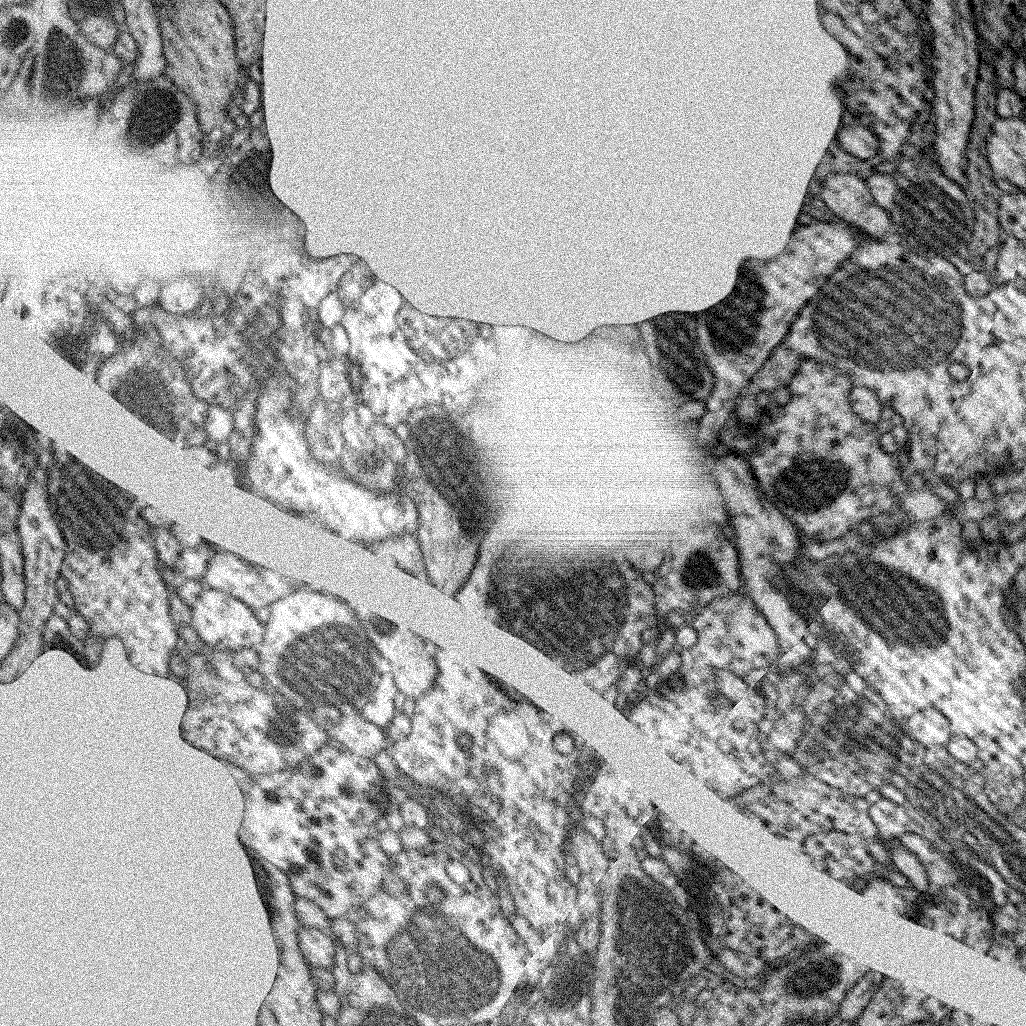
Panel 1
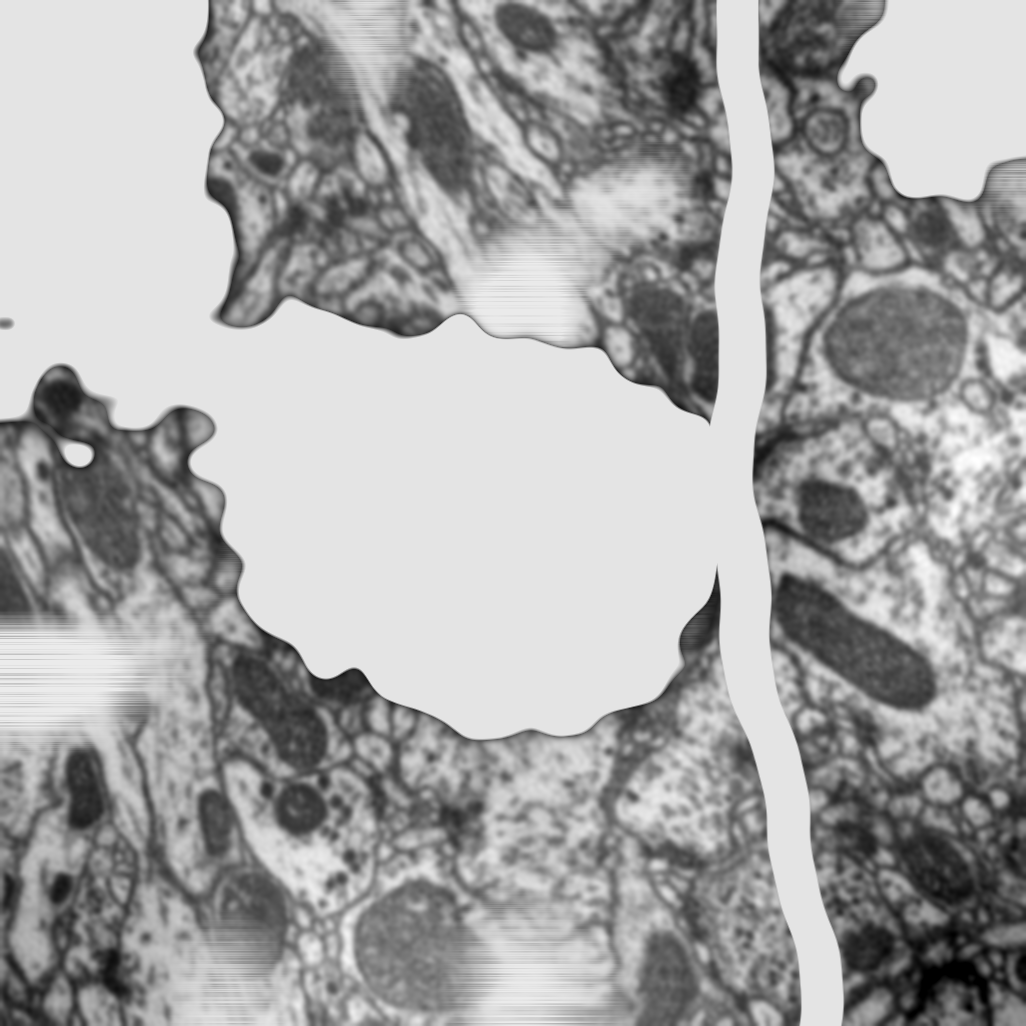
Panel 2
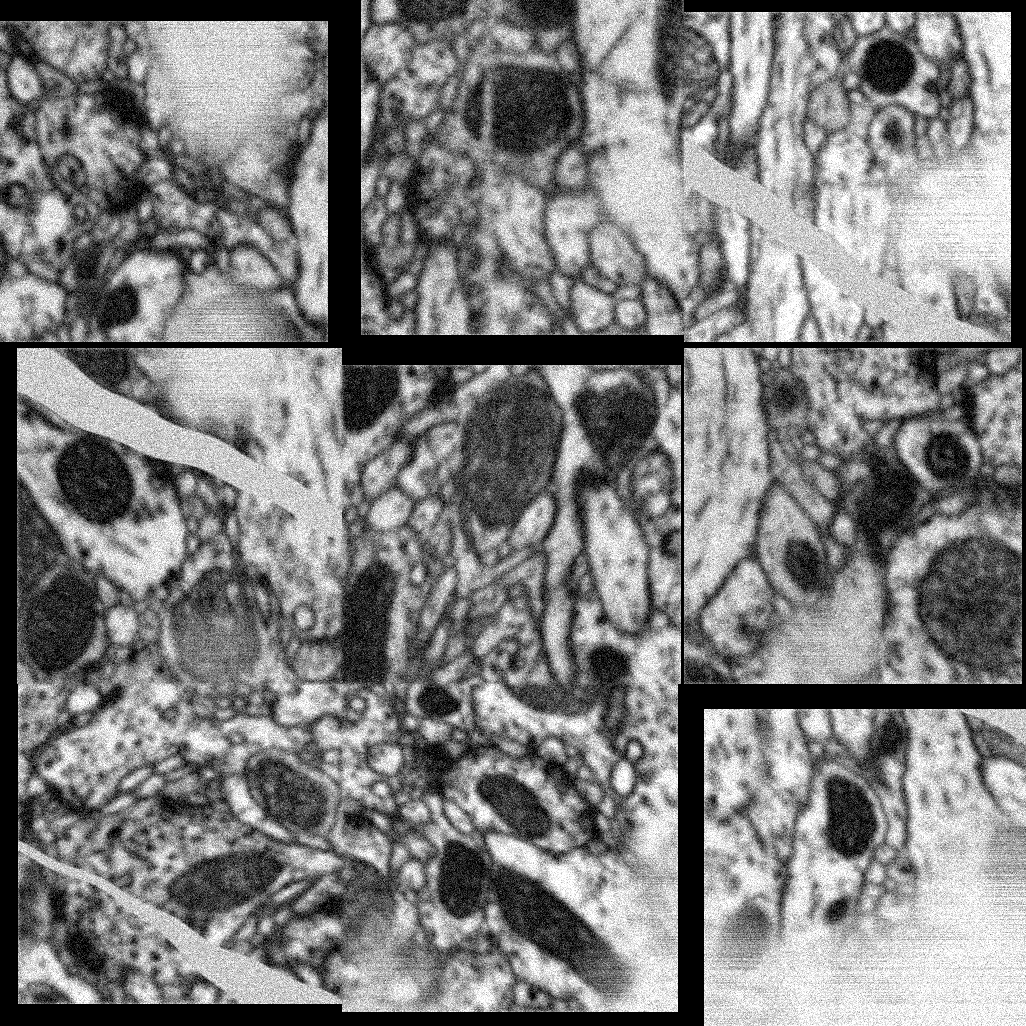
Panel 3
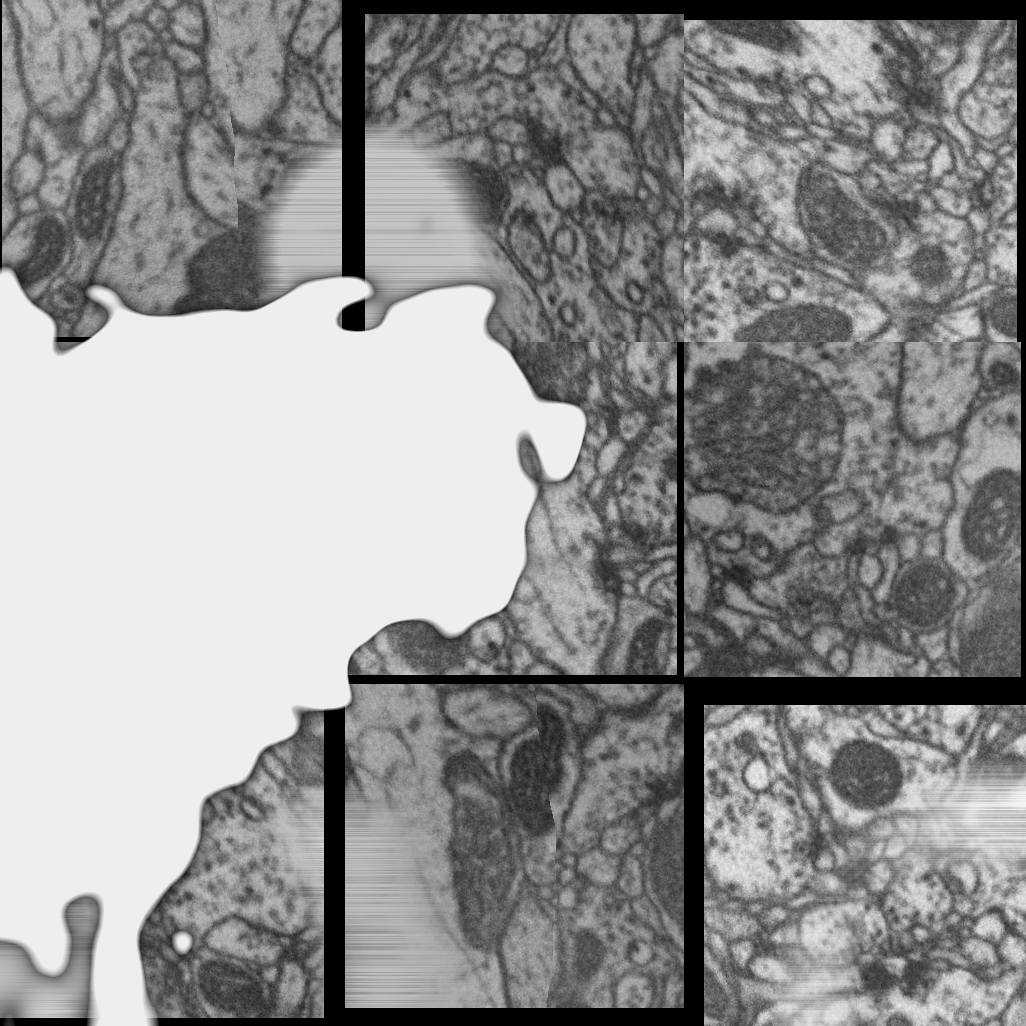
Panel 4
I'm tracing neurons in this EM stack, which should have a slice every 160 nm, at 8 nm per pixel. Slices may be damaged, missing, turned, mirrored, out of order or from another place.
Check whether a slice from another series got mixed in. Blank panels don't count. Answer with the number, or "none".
none

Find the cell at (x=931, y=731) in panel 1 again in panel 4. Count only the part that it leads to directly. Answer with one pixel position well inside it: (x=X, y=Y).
(x=886, y=141)

